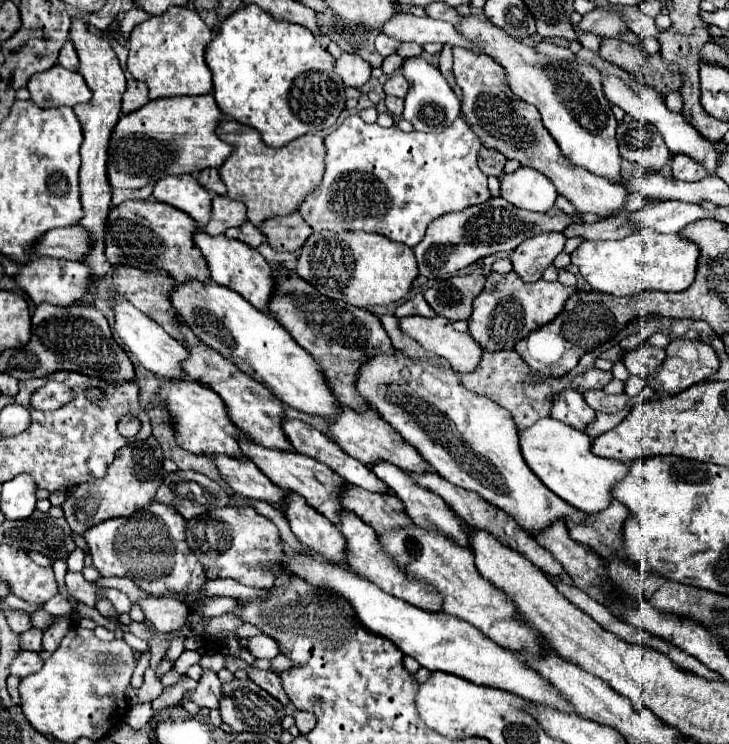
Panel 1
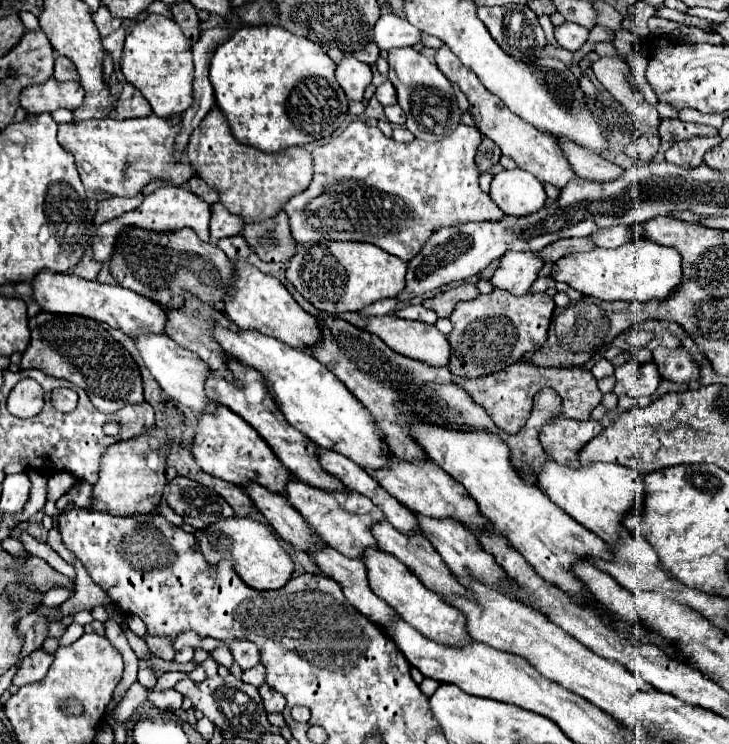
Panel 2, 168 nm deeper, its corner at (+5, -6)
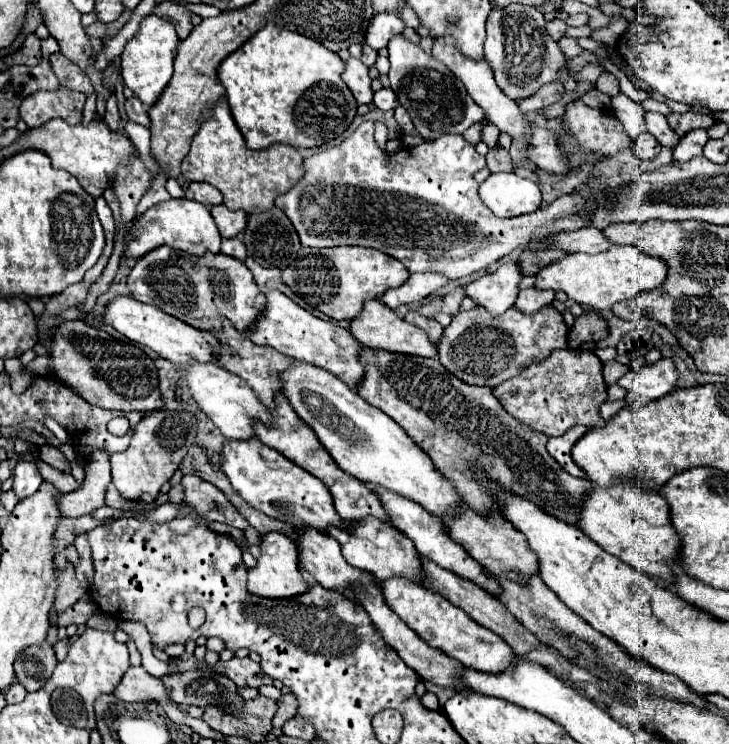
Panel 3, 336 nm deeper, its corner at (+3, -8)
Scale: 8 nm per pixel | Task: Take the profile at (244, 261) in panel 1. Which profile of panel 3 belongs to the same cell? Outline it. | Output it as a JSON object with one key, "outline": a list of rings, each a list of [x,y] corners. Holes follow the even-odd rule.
{"outline":[[[269,290],[265,296],[267,296],[265,312],[257,320],[255,328],[247,332],[247,338],[255,344],[271,346],[289,358],[319,366],[335,374],[349,388],[357,390],[359,382],[363,380],[363,364],[359,362],[359,350],[363,350],[363,346],[351,336],[351,332],[345,328],[339,328],[333,322],[325,322],[313,316],[311,312],[303,310],[301,306],[297,306],[293,300],[289,300],[285,294],[277,290]]]}

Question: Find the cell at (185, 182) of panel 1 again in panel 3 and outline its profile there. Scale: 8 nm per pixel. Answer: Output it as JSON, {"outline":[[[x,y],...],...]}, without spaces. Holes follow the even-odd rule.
{"outline":[[[171,198],[167,202],[159,202],[151,206],[125,234],[125,256],[141,258],[143,254],[159,248],[169,246],[173,250],[181,250],[191,256],[203,256],[205,252],[217,254],[221,248],[221,234],[211,218],[211,212],[207,206],[187,200],[187,198]]]}

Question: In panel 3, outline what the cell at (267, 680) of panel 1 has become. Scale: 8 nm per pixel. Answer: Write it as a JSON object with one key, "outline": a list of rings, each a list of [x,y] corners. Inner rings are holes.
{"outline":[[[283,694],[279,698],[279,710],[273,718],[273,726],[281,728],[289,718],[293,718],[297,714],[297,702],[295,702],[295,696],[293,694]]]}

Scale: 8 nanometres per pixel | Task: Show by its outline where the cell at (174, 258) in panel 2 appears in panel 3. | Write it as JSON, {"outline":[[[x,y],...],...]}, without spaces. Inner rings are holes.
{"outline":[[[167,246],[155,248],[151,254],[139,258],[129,274],[127,286],[135,300],[157,306],[169,316],[209,332],[223,330],[223,318],[231,320],[239,332],[247,332],[247,326],[255,322],[255,314],[263,310],[265,302],[261,288],[241,260],[225,254],[205,254],[201,258],[189,256],[189,260],[185,260]]]}

